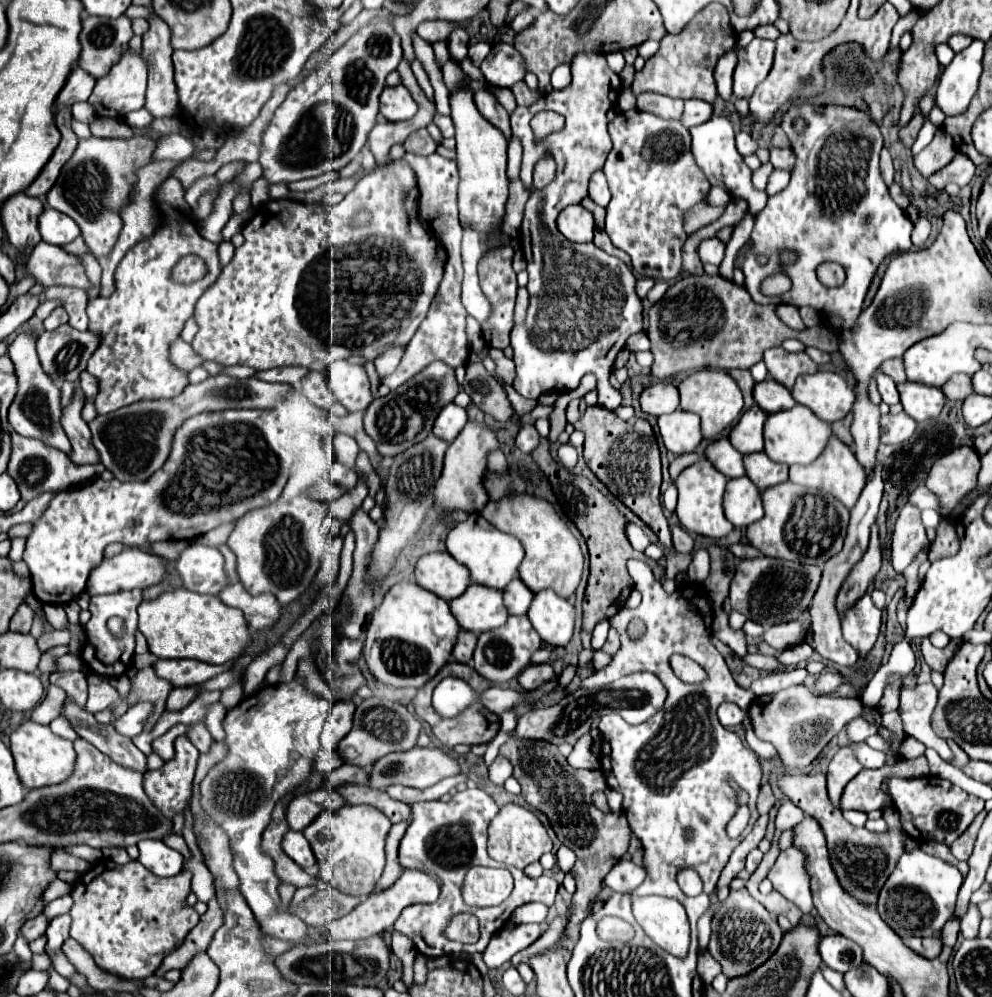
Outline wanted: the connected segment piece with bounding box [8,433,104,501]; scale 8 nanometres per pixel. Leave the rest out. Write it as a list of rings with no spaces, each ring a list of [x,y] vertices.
[[[12,433],[12,453],[8,461],[8,473],[16,481],[22,499],[30,501],[32,497],[44,493],[44,491],[66,491],[70,487],[76,487],[80,483],[90,481],[94,475],[100,475],[104,471],[102,463],[96,465],[74,465],[66,453],[56,451],[54,447],[46,447],[40,439],[22,437],[18,433]]]

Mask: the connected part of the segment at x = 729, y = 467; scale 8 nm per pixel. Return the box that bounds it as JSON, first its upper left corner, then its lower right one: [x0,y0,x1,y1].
[706,439,746,479]

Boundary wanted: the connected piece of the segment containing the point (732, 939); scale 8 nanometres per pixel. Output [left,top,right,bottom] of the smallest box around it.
[708,889,784,979]

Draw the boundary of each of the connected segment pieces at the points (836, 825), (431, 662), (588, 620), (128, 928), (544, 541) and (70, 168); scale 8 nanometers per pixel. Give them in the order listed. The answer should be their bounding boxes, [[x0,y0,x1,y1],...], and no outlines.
[[776,773,906,905],[364,581,460,689],[532,439,664,633],[70,859,200,979],[480,495,584,599],[46,135,154,259]]

